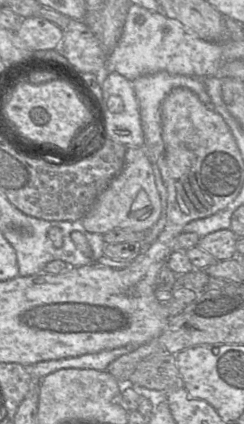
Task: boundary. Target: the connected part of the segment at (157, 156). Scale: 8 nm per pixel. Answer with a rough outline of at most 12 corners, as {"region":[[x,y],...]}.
{"region":[[166,71],[132,81],[139,105],[144,150],[163,182],[161,104],[170,91],[186,87],[213,109],[203,78]]}

